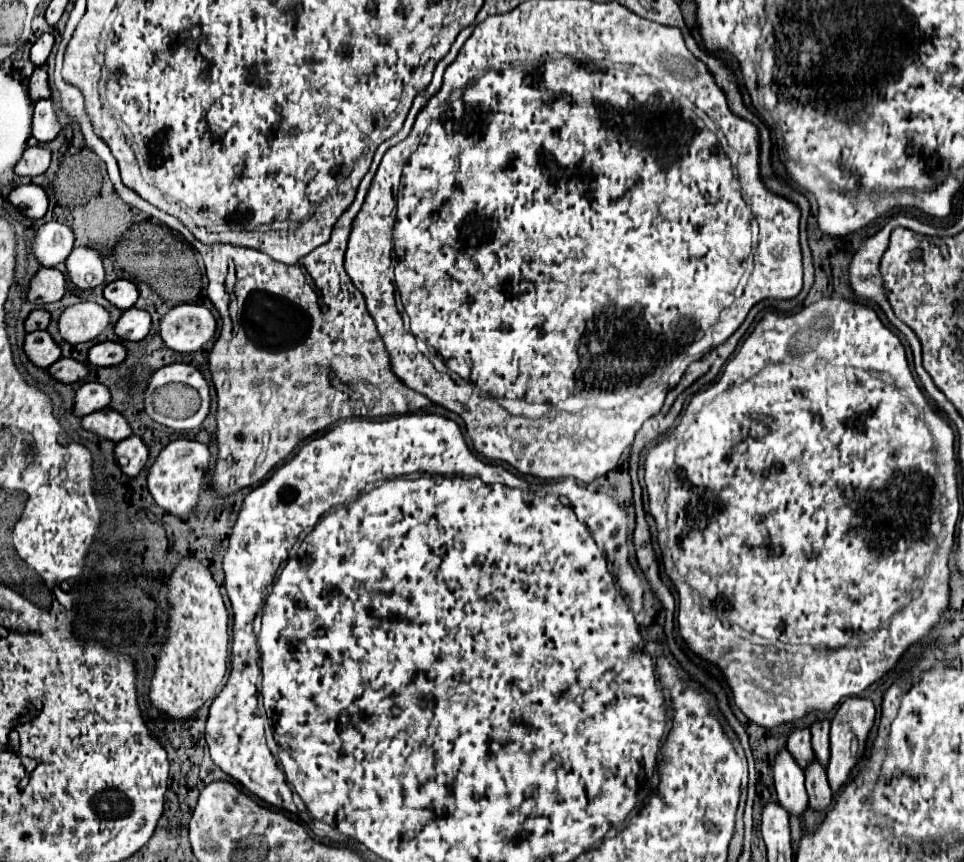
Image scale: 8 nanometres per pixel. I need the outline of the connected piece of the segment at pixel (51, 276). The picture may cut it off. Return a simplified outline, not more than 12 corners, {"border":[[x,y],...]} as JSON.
{"border":[[40,268],[30,282],[28,300],[58,302],[66,294],[66,276]]}

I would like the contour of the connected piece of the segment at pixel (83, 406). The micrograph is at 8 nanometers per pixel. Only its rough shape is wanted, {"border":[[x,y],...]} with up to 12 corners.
{"border":[[100,382],[76,390],[74,410],[88,416],[108,408],[112,396]]}

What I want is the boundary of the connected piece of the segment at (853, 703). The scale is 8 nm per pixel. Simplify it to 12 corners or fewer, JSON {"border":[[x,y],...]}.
{"border":[[848,698],[830,730],[828,782],[836,792],[858,762],[876,710]]}

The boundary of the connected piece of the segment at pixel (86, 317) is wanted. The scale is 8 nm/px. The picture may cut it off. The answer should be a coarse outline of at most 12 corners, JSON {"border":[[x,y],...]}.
{"border":[[96,302],[68,306],[58,322],[70,344],[98,338],[110,312]]}

